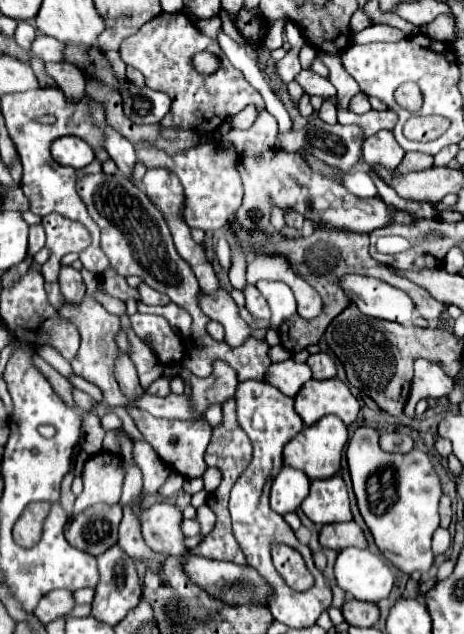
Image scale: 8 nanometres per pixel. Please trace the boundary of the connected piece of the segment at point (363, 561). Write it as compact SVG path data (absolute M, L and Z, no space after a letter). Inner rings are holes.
M347 547L335 561L337 585L359 601L381 601L391 593L393 573L387 559L369 549Z

